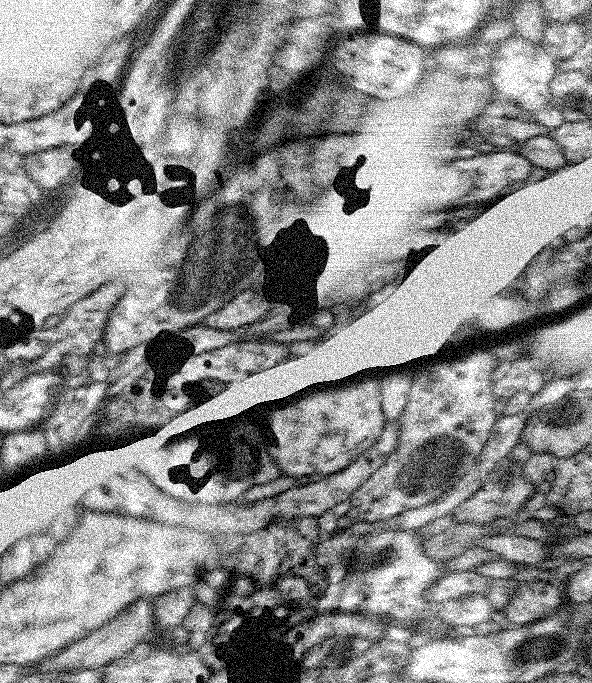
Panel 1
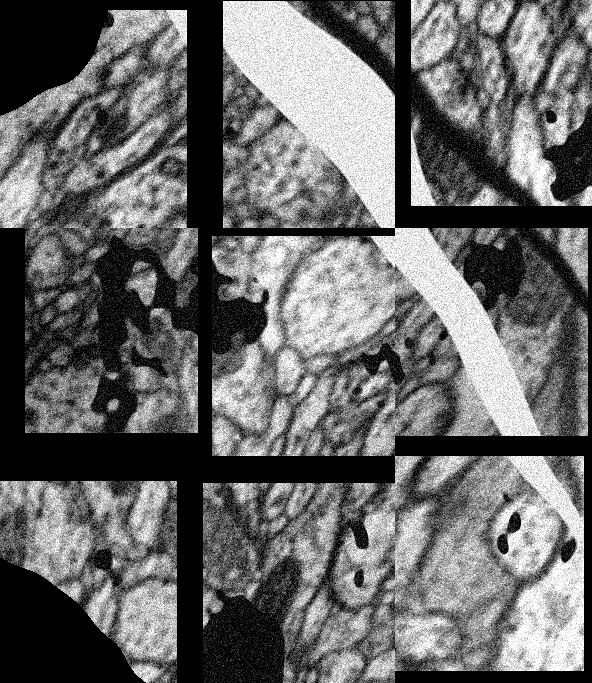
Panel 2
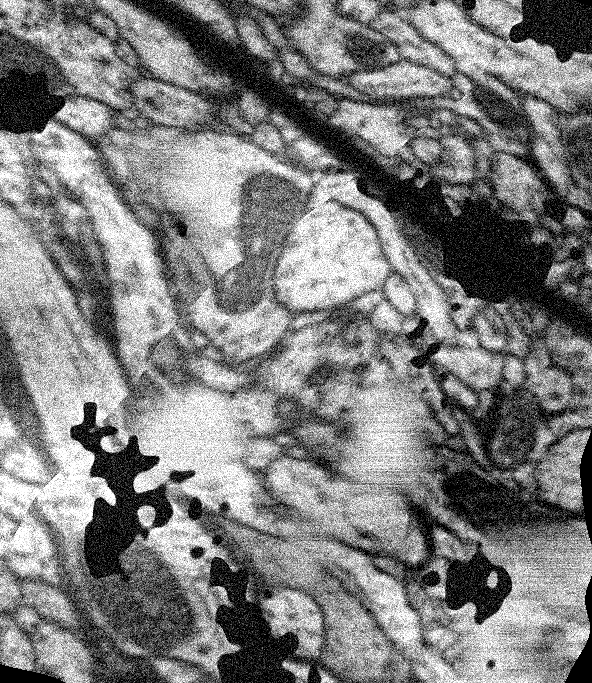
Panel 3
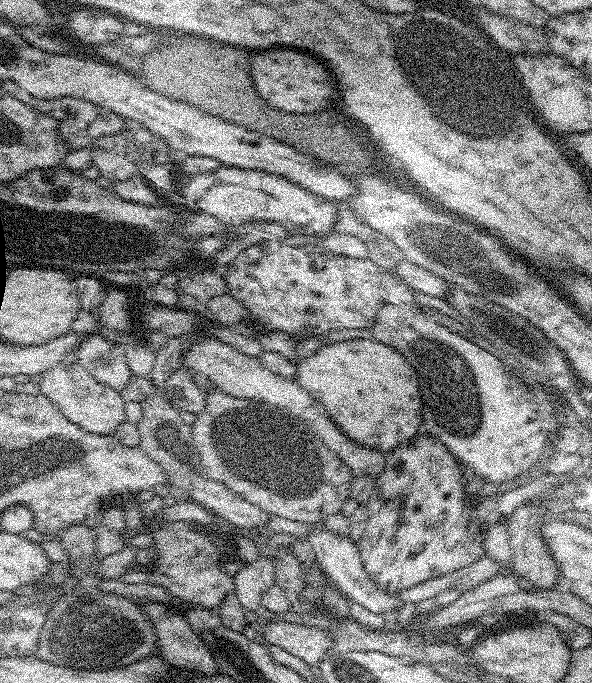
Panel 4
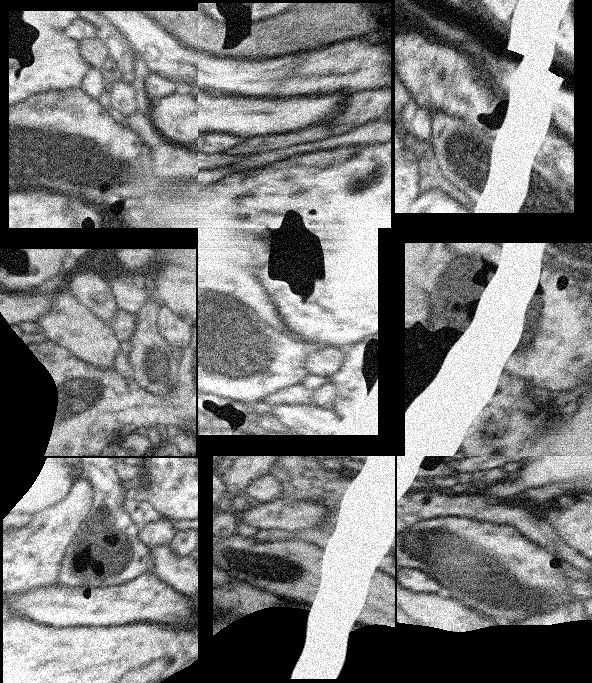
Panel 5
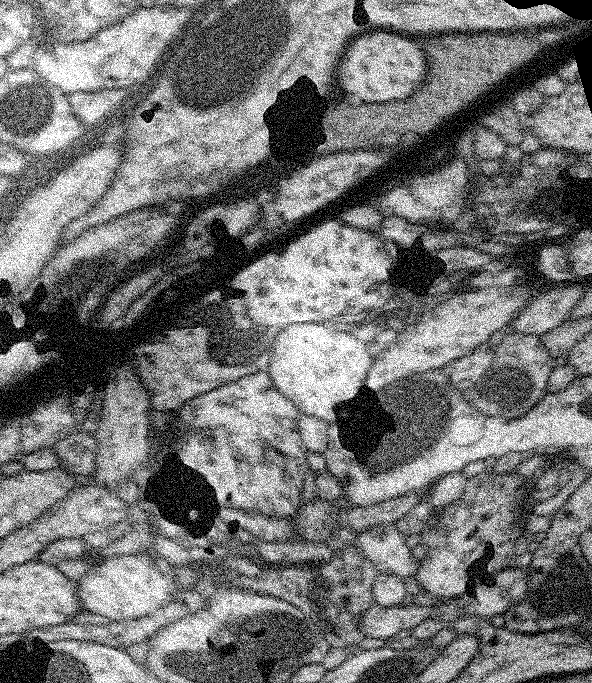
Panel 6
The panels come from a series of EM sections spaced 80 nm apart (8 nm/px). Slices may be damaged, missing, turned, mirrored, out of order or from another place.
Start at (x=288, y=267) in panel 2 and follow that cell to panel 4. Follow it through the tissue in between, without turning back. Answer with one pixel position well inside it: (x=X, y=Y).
(x=235, y=374)

